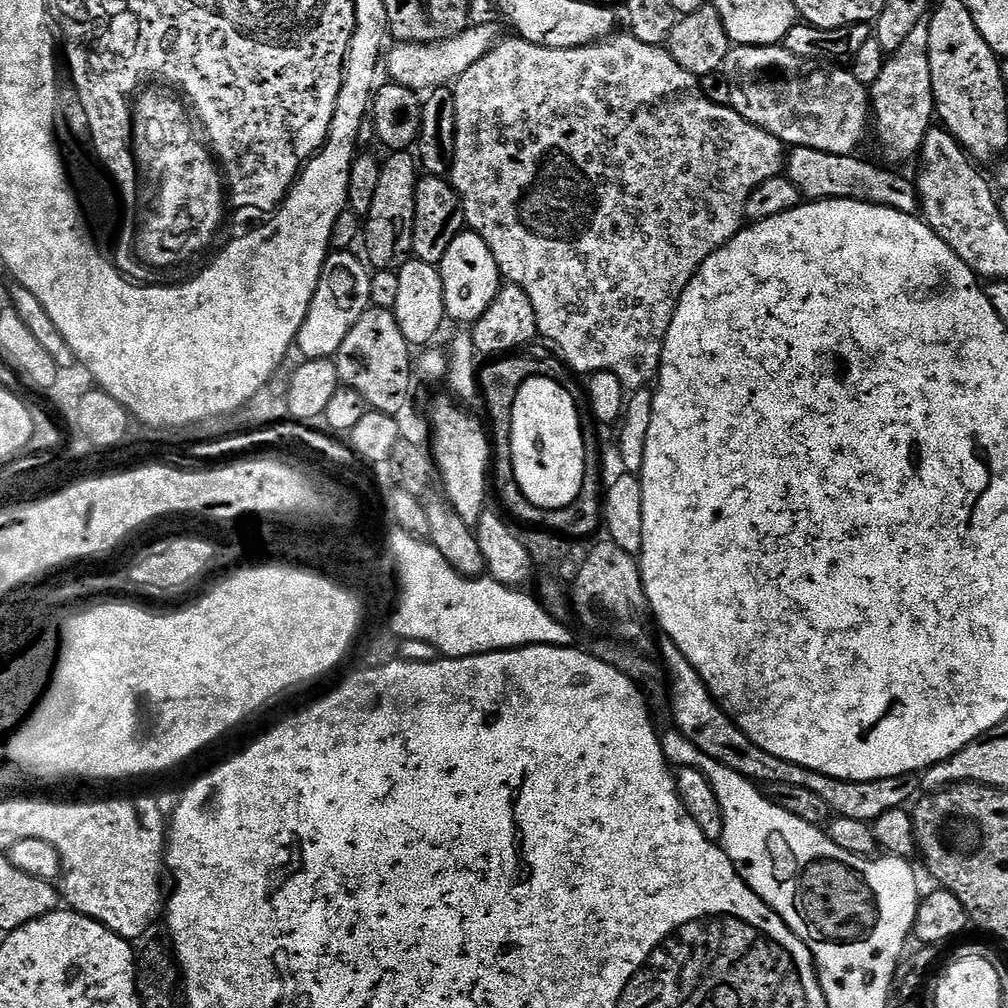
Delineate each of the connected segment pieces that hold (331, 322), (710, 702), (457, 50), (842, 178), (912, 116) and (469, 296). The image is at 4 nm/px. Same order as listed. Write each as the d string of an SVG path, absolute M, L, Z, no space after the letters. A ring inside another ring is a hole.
M353 251L332 252L324 260L323 272L319 278L318 290L311 300L310 310L302 329L296 335L295 347L306 360L327 360L335 357L337 350L346 340L346 335L353 329L355 322L371 305L371 273L367 265Z
M677 662L673 666L668 688L672 691L672 720L676 723L673 724L675 731L679 732L681 737L692 745L692 749L700 753L704 759L712 761L713 764L726 766L732 772L737 772L757 785L780 785L808 790L826 804L829 813L869 826L878 818L882 818L882 814L904 808L907 800L911 801L917 795L918 780L915 775L878 778L874 782L834 780L766 754L760 748L749 744L743 732L732 723L728 713L708 693L702 678L689 664Z
M489 22L486 25L480 25L478 27L467 27L457 35L445 37L441 40L417 40L414 43L395 43L394 47L384 58L384 68L388 70L390 76L389 79L396 84L404 85L408 89L415 92L426 92L429 90L435 90L439 87L445 87L446 85L455 83L458 77L470 70L474 63L479 59L484 58L494 46L499 43L503 37L502 28L495 22Z
M792 148L786 156L786 175L791 184L800 191L805 201L853 200L874 206L886 206L907 216L918 208L916 185L911 179L899 176L899 171L879 168L868 160L859 160L859 155L838 156L822 154L809 148Z
M929 15L918 18L918 23L910 30L909 37L898 46L898 50L889 53L883 64L882 73L870 86L868 93L874 136L876 132L880 150L886 160L884 162L890 166L900 166L896 164L911 157L913 159L919 153L921 144L932 127L935 117L935 100L929 64Z
M461 230L454 242L450 242L450 250L446 250L438 267L442 278L445 317L449 321L457 320L460 326L475 324L482 314L486 314L486 310L490 310L490 302L494 302L502 287L500 271L486 242L482 242L477 232Z

